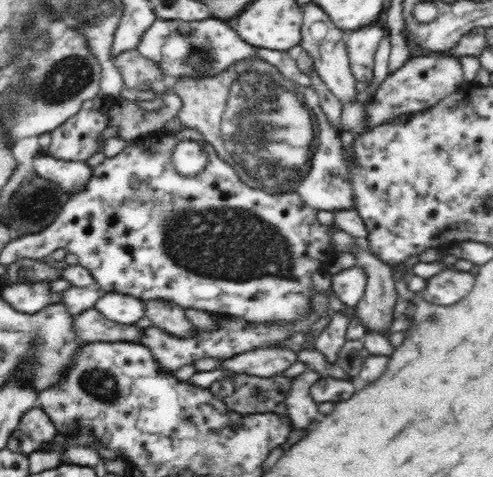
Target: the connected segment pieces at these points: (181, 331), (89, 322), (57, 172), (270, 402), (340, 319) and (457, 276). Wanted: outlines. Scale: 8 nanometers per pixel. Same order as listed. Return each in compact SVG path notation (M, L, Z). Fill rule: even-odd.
M144 300L144 311L154 326L176 338L190 338L196 332L194 324L184 315L184 309L169 300Z
M96 307L86 308L82 314L74 316L73 329L86 343L128 341L138 344L143 330L109 320Z
M38 153L33 158L33 174L52 181L70 196L71 192L80 192L92 179L93 168L80 161L66 162L47 153Z
M242 373L226 377L213 382L208 388L229 408L230 412L251 415L254 413L274 413L280 416L287 416L285 403L288 391L292 386L293 379L284 377L282 373L268 378L250 376Z
M330 312L331 321L313 341L314 349L318 350L320 355L325 356L329 365L336 364L338 352L346 344L346 328L351 322L353 316L346 316L342 313Z
M448 266L426 280L421 296L430 304L450 306L462 300L470 291L473 283L470 271L460 271Z

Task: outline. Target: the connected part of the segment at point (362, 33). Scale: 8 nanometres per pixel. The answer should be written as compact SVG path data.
M381 23L366 25L347 33L347 56L356 81L370 83L374 78L375 53L385 36L388 36L388 31Z

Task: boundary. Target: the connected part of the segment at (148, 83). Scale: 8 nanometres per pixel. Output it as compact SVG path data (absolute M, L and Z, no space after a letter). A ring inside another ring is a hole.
M138 50L118 54L114 63L125 87L135 93L140 90L152 90L156 96L163 97L169 88L168 79L160 68L152 60L142 56Z

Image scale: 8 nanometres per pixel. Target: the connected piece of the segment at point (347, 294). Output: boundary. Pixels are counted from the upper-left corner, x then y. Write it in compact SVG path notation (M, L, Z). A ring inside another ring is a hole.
M352 267L332 275L333 293L346 305L355 307L366 288L366 273L362 267Z

